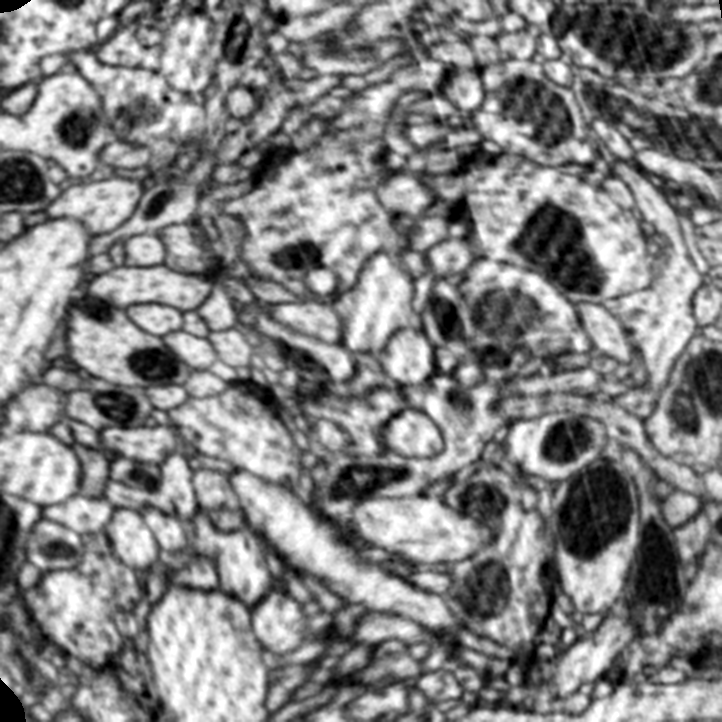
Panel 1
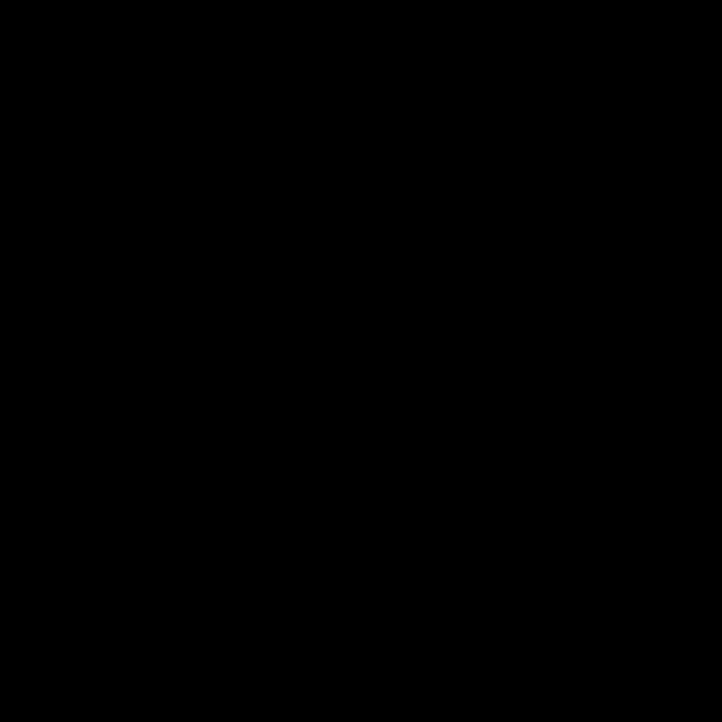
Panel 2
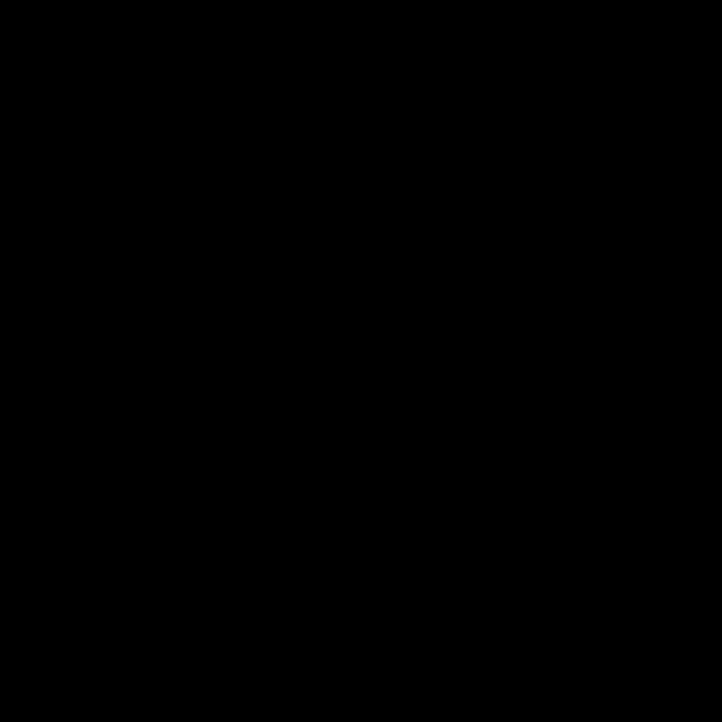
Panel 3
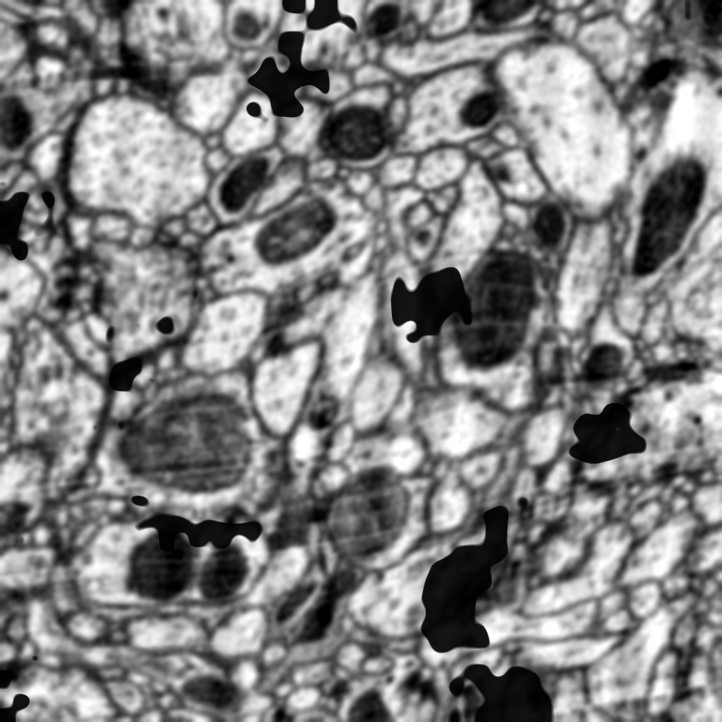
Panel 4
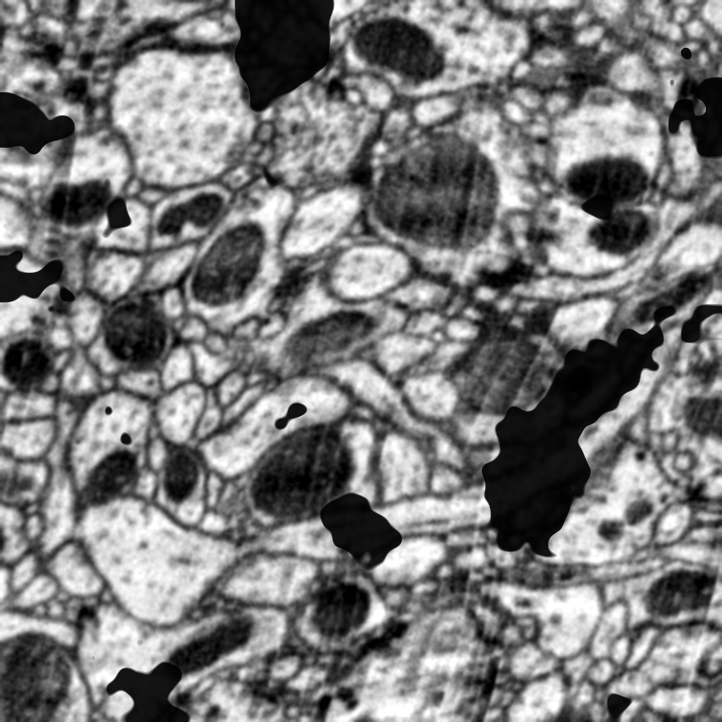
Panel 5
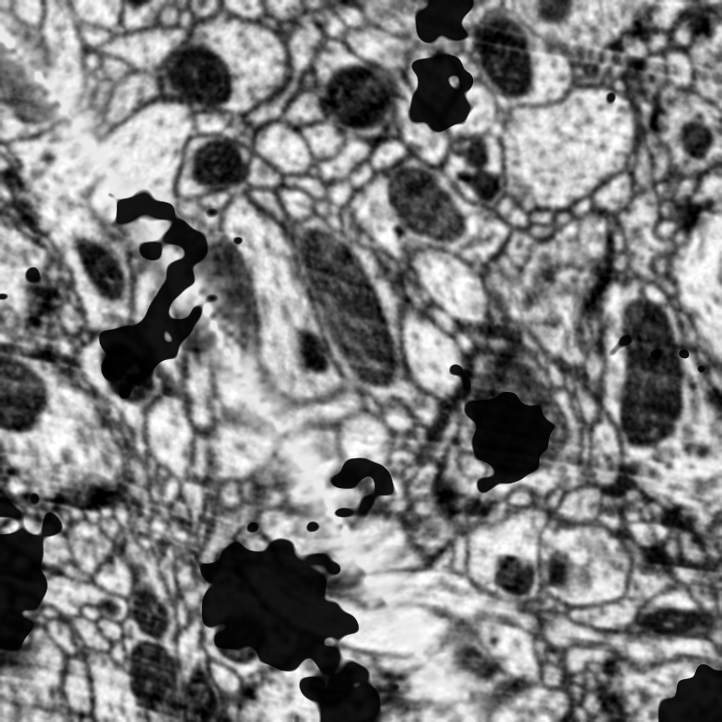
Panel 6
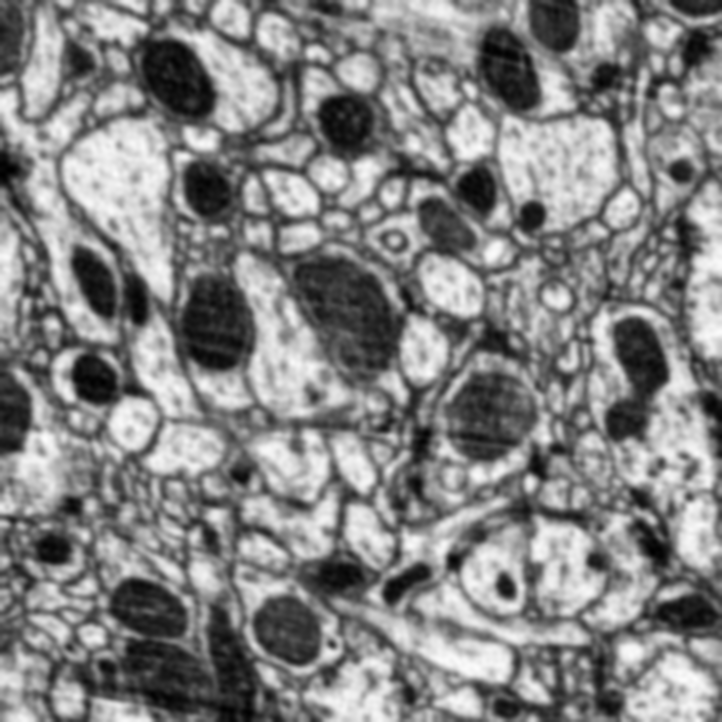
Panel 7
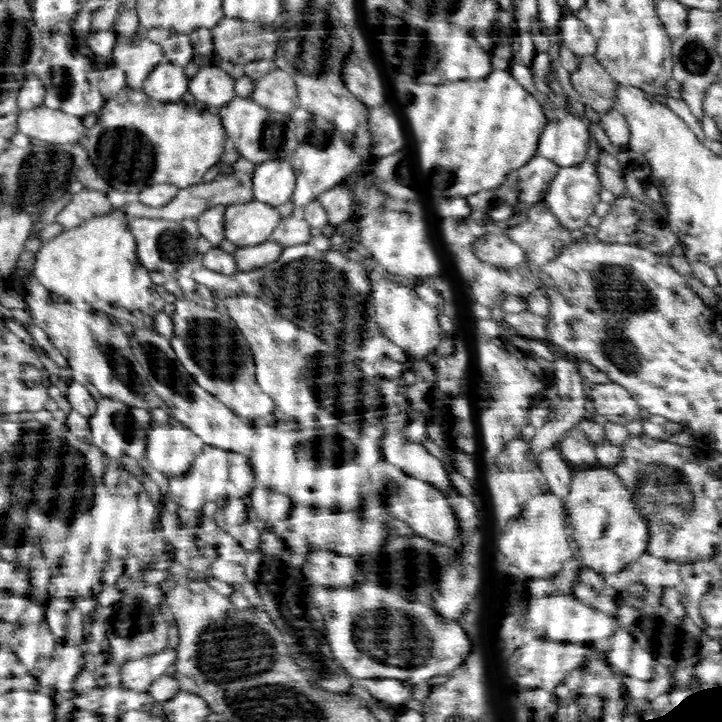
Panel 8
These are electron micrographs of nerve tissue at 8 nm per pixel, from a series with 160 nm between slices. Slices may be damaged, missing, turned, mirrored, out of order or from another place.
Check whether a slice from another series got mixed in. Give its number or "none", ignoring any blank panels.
none

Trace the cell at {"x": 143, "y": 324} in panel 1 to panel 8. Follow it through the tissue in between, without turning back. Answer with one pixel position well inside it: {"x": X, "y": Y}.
{"x": 246, "y": 223}

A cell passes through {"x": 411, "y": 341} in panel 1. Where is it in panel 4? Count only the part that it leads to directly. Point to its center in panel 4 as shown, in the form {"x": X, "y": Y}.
{"x": 400, "y": 452}

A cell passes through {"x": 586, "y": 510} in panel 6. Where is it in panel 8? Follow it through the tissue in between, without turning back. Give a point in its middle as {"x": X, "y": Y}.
{"x": 577, "y": 449}

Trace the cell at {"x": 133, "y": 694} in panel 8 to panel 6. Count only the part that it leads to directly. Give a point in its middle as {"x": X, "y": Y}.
{"x": 92, "y": 636}

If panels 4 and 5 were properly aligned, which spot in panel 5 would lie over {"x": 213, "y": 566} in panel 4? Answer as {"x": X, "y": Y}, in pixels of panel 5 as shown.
{"x": 598, "y": 226}

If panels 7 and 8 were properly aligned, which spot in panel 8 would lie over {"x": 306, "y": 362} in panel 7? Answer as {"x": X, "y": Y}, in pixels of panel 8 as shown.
{"x": 311, "y": 362}

